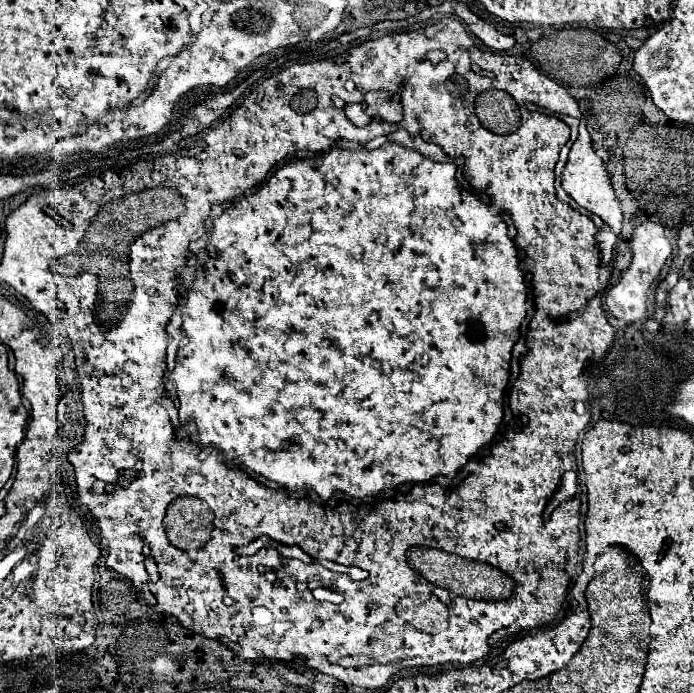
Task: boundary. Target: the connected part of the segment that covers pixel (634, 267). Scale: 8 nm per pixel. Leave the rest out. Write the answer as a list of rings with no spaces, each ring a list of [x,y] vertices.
[[[644,221],[634,229],[634,239],[632,239],[632,263],[630,267],[622,273],[620,281],[610,287],[610,291],[606,293],[606,305],[610,309],[610,313],[620,319],[626,325],[632,325],[640,319],[646,317],[648,311],[648,291],[650,287],[658,281],[662,267],[666,265],[666,259],[672,255],[672,245],[664,235],[664,227],[660,223],[654,221]]]

